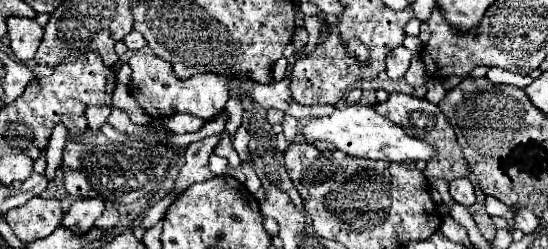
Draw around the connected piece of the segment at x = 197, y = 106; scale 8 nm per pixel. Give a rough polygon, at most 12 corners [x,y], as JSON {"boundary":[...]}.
{"boundary":[[136,52],[130,92],[154,120],[176,112],[210,120],[232,76],[182,80],[172,64]]}

